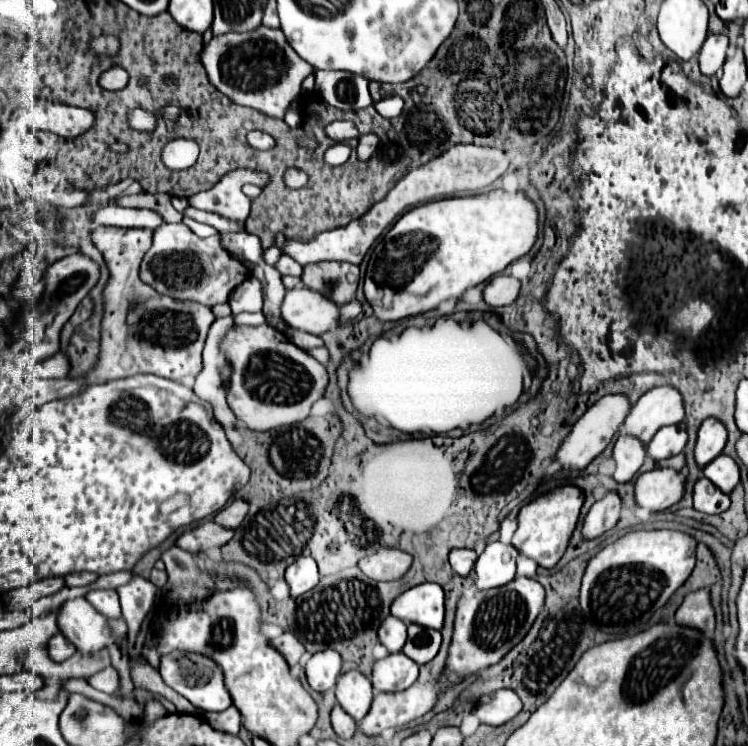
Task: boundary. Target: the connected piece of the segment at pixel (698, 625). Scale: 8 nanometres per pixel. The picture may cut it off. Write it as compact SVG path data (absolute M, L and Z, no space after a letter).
M708 589L690 593L676 611L676 625L690 627L700 633L714 633L714 609L710 605Z

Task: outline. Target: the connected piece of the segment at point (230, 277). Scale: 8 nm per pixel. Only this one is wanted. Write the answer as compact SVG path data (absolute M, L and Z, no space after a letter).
M182 223L160 225L158 229L154 229L152 247L148 249L140 265L140 279L154 287L160 295L168 295L180 301L198 301L208 307L224 303L230 291L248 277L248 267L228 255L228 251L220 245L218 235L200 239Z

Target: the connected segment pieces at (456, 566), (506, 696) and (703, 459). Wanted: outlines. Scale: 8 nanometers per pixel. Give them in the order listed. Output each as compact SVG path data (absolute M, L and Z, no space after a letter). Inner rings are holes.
M454 549L454 551L450 553L450 565L452 565L452 569L454 569L456 575L466 577L466 575L472 571L472 567L474 567L476 557L478 557L478 555L476 555L476 551L472 551L472 549Z
M500 689L492 695L482 697L474 707L474 715L486 725L504 725L522 711L522 701L512 689Z
M706 419L702 427L698 429L696 447L694 447L694 459L698 467L708 465L712 459L716 459L724 445L726 445L726 427L716 419Z

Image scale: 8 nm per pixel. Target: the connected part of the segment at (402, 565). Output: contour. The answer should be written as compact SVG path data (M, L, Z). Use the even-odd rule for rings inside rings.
M382 547L380 551L362 557L358 561L358 567L364 575L368 575L374 581L394 581L400 579L412 563L412 557L400 549Z

